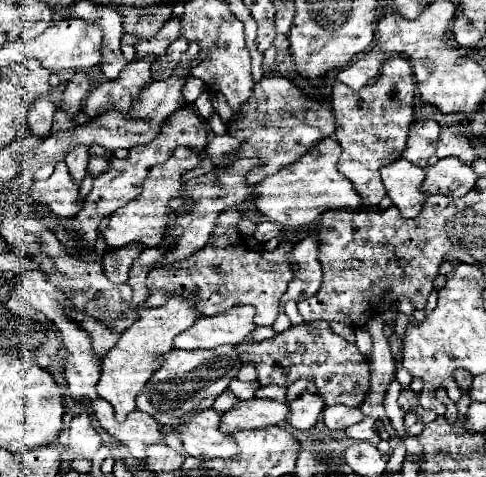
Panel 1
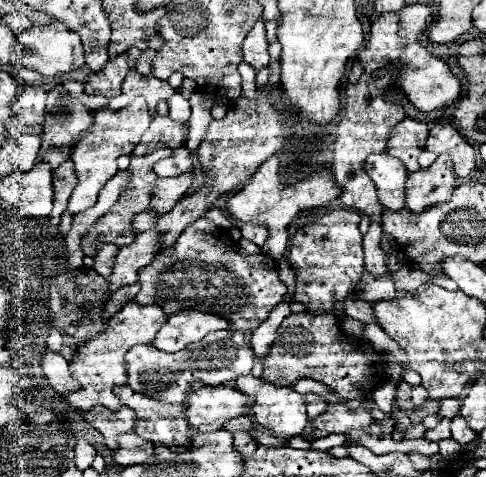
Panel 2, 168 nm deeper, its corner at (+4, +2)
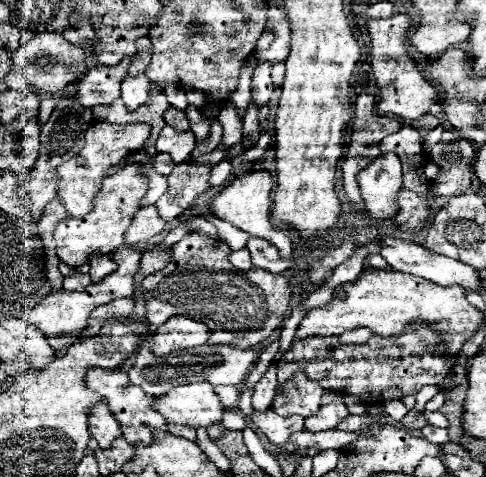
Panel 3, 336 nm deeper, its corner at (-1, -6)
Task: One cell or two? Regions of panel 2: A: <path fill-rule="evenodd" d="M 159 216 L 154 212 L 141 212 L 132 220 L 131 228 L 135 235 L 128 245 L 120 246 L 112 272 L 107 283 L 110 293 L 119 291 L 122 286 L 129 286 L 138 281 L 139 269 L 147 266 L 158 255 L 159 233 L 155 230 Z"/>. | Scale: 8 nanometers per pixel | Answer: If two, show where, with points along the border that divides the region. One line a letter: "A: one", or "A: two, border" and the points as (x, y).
A: one

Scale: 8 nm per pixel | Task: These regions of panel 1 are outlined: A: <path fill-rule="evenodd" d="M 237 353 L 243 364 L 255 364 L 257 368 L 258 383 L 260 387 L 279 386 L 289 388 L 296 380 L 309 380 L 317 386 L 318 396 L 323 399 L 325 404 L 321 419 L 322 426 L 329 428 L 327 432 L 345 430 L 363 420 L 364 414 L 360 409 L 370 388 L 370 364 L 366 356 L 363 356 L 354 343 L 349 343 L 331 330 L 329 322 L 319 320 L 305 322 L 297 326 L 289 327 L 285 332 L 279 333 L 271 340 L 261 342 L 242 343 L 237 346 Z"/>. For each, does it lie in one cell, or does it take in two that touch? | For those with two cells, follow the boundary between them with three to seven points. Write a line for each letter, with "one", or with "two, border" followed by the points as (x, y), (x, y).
A: two, border (325, 405), (342, 404), (359, 407)

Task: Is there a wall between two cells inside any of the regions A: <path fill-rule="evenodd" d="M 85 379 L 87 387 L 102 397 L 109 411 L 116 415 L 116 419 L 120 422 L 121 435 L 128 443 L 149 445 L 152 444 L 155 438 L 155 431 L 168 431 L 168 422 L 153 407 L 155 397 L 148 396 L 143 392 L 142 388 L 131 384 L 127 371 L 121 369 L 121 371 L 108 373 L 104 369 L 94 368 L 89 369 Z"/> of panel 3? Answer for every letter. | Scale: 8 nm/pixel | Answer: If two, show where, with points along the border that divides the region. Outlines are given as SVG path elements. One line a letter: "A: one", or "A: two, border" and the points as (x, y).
A: one

